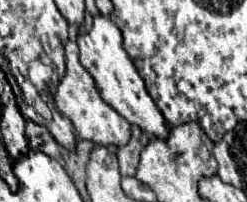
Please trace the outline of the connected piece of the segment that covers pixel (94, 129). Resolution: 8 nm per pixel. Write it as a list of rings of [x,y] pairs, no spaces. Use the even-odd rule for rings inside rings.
[[[71,28],[71,32],[69,32],[69,42],[65,46],[65,64],[67,64],[65,78],[59,82],[57,92],[55,92],[57,110],[73,122],[73,126],[81,138],[91,140],[95,144],[103,144],[103,146],[119,146],[119,148],[125,146],[131,140],[131,124],[123,116],[119,116],[113,106],[109,106],[101,98],[101,92],[97,90],[93,76],[79,64],[77,28]]]

